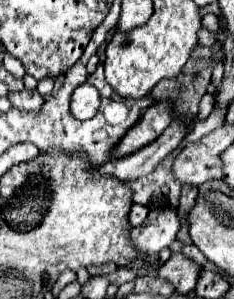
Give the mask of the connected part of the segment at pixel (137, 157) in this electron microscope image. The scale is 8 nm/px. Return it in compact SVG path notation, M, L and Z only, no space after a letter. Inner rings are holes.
M172 122L162 132L162 136L156 138L152 144L144 146L142 150L138 150L136 154L130 154L126 158L110 160L96 170L104 176L114 176L122 182L144 178L150 172L154 172L154 168L182 142L184 136L186 136L186 126L180 122Z

